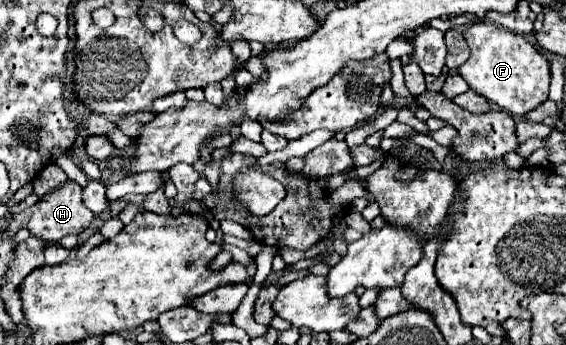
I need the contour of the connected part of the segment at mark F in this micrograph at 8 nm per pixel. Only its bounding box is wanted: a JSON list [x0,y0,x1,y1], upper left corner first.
[458,21,550,115]

